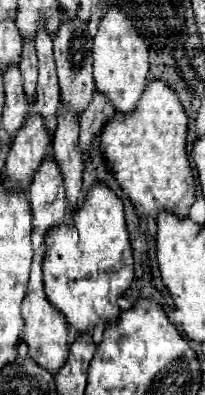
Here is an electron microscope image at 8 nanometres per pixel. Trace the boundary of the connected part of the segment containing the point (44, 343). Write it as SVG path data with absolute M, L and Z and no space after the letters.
M34 290L34 292L26 294L26 298L22 302L22 316L26 322L24 338L28 344L28 354L40 366L48 368L50 372L56 372L56 368L60 368L60 364L68 358L68 344L70 344L68 320L64 320L64 314L52 306L52 302L44 294L44 290Z

